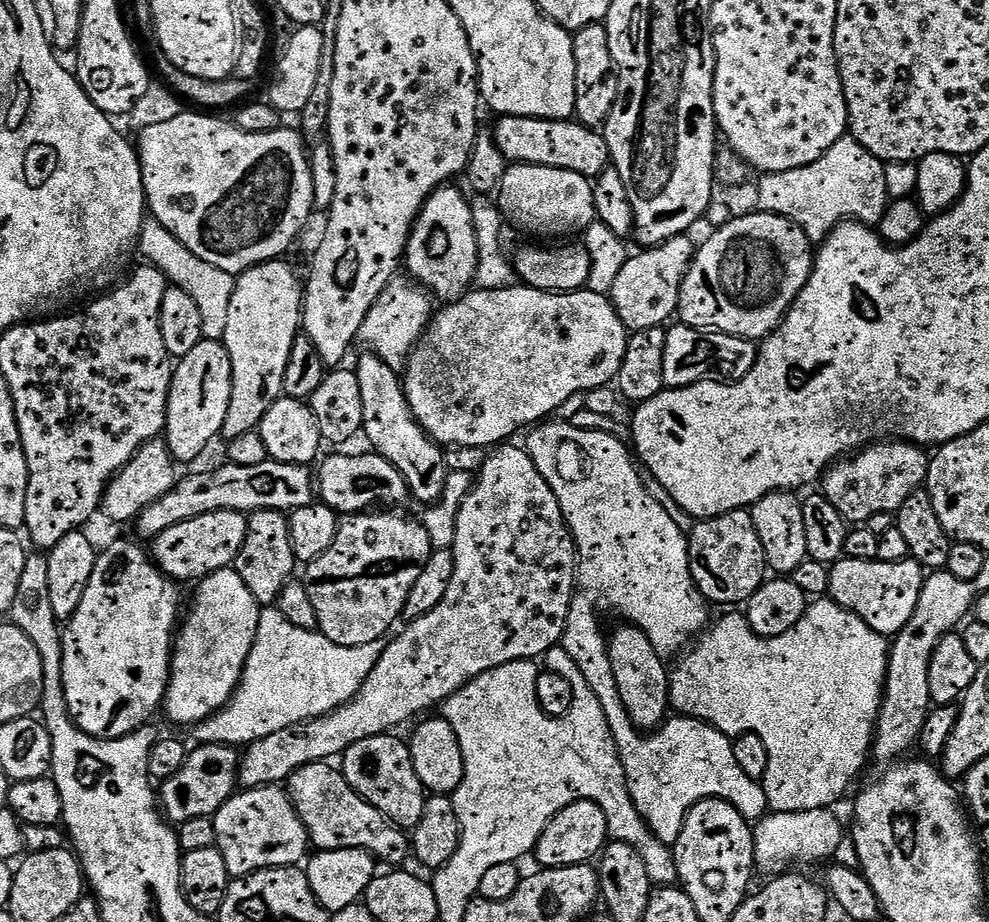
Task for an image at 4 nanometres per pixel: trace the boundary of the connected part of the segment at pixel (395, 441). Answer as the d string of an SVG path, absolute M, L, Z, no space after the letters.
M364 354L360 365L354 368L358 386L362 386L363 435L373 444L375 455L389 460L408 484L413 497L421 500L424 506L434 505L442 499L446 490L450 465L444 461L445 449L437 444L425 432L408 405L408 396L404 392L402 376L384 360L371 354Z

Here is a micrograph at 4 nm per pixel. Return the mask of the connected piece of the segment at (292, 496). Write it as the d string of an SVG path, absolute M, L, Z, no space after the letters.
M268 459L258 466L234 466L227 462L213 472L196 472L193 476L181 475L176 481L176 488L170 494L162 494L154 506L146 506L135 521L137 528L147 538L162 534L162 530L170 530L170 526L178 526L178 522L190 522L190 518L198 518L198 514L210 514L214 510L234 510L251 514L269 508L275 512L291 514L296 509L313 503L318 488L314 476L303 464L287 464Z

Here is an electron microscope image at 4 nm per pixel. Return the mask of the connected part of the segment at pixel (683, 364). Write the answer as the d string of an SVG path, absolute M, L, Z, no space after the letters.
M683 322L673 323L667 329L667 334L666 355L662 360L665 389L685 388L709 378L731 378L738 381L750 374L756 361L757 341L747 340L744 336L690 328Z

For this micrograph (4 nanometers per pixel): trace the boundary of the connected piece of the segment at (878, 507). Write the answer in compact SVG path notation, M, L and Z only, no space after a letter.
M887 439L859 449L847 458L841 458L829 467L822 477L823 496L830 506L842 514L849 525L867 525L874 514L896 513L910 498L910 494L921 491L928 478L930 456L921 445L906 440Z

